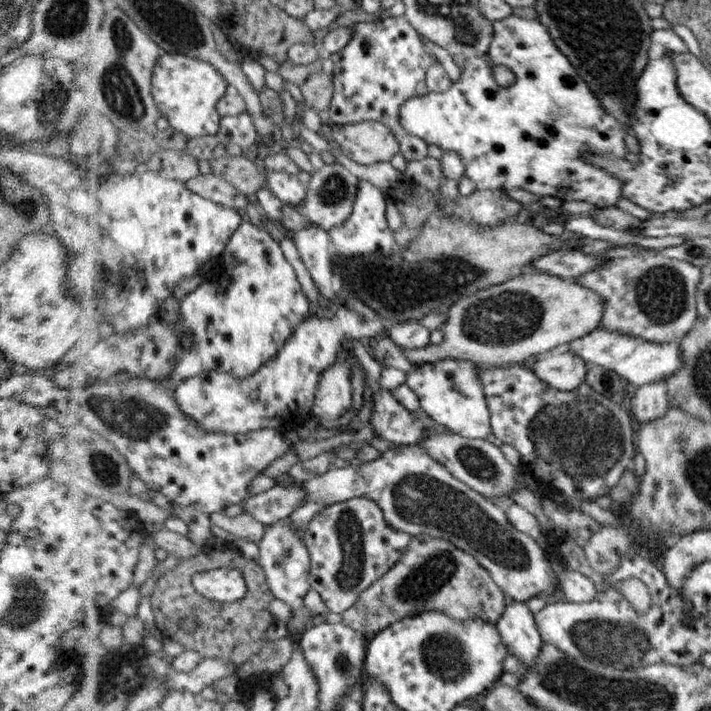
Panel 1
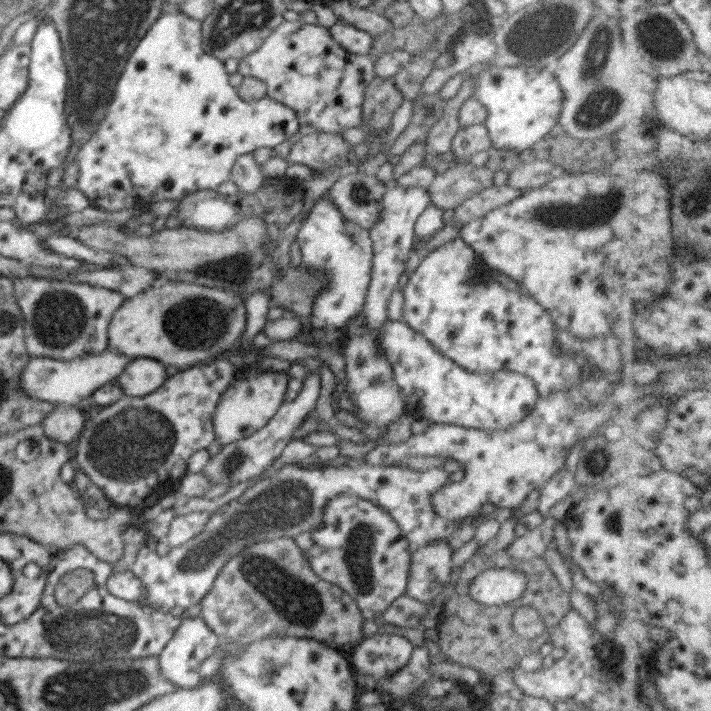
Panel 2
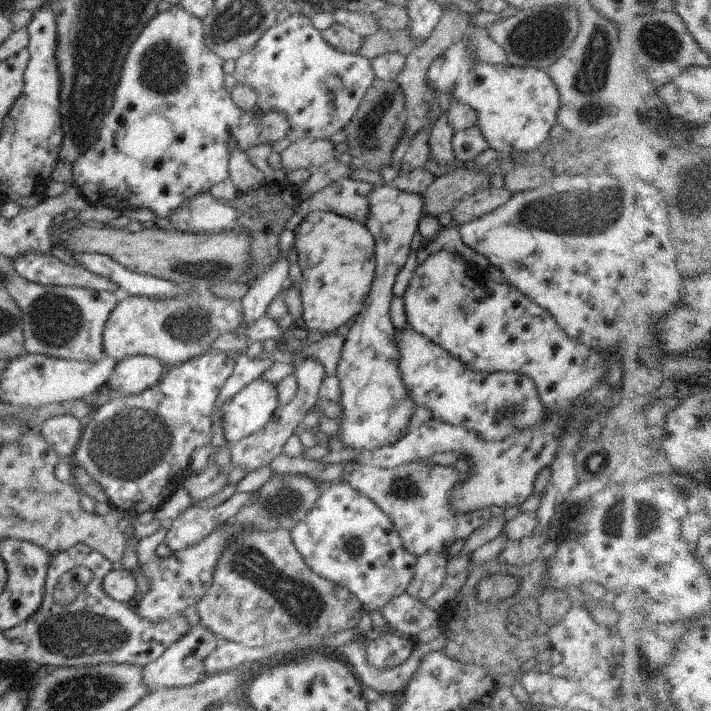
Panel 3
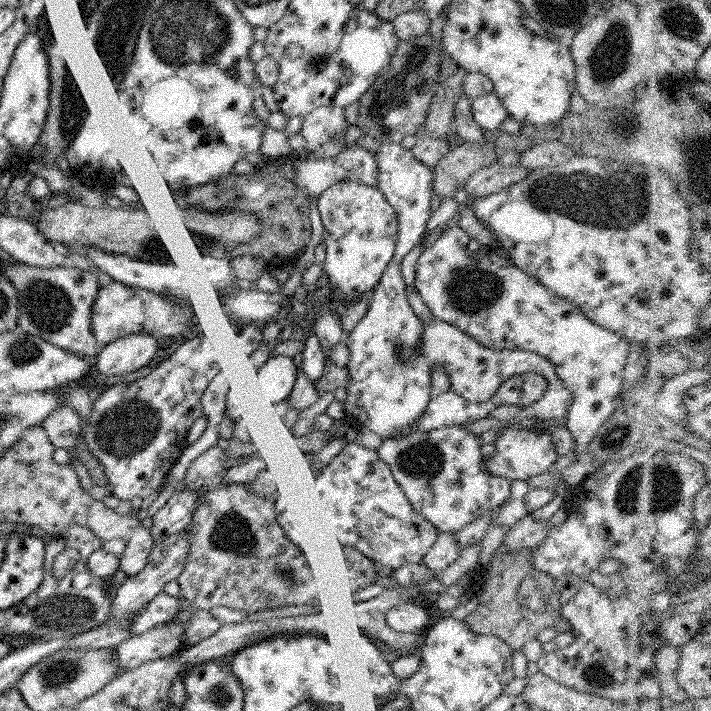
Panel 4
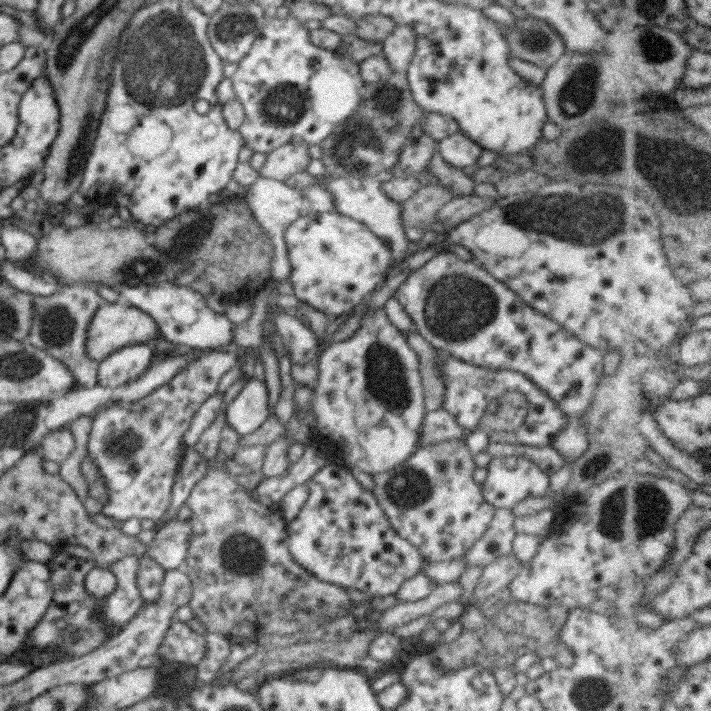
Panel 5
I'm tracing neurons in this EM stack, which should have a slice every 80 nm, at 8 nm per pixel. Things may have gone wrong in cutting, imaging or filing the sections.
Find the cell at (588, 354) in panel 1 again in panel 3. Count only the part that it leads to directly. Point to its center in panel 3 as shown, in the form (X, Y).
(35, 380)

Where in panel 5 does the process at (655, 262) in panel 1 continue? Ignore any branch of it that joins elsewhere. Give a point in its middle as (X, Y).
(60, 325)

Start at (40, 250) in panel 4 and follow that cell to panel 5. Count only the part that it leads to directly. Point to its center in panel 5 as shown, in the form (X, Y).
(20, 246)

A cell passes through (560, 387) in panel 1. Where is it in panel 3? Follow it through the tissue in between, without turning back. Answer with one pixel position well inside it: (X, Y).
(139, 373)

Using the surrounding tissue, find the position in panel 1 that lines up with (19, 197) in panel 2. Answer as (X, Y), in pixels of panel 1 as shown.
(700, 187)

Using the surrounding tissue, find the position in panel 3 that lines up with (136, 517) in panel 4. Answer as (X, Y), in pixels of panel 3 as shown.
(141, 536)

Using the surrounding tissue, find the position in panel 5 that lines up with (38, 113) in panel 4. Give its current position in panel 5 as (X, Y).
(48, 141)

